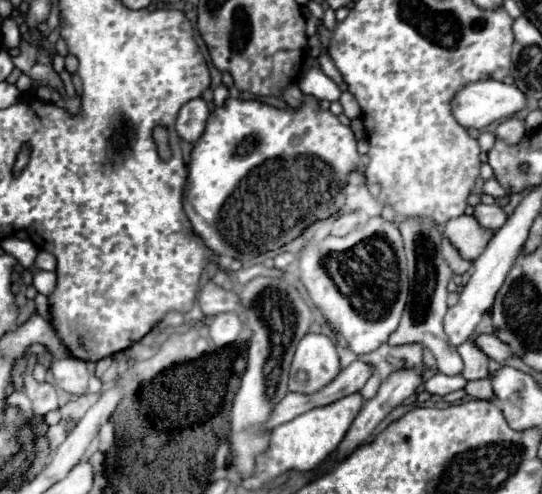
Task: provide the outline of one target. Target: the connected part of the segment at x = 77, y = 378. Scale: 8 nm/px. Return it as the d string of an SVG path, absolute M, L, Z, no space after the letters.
M64 358L64 360L52 360L50 370L54 374L56 386L70 392L70 394L88 394L88 378L90 372L86 370L86 364L78 358Z

